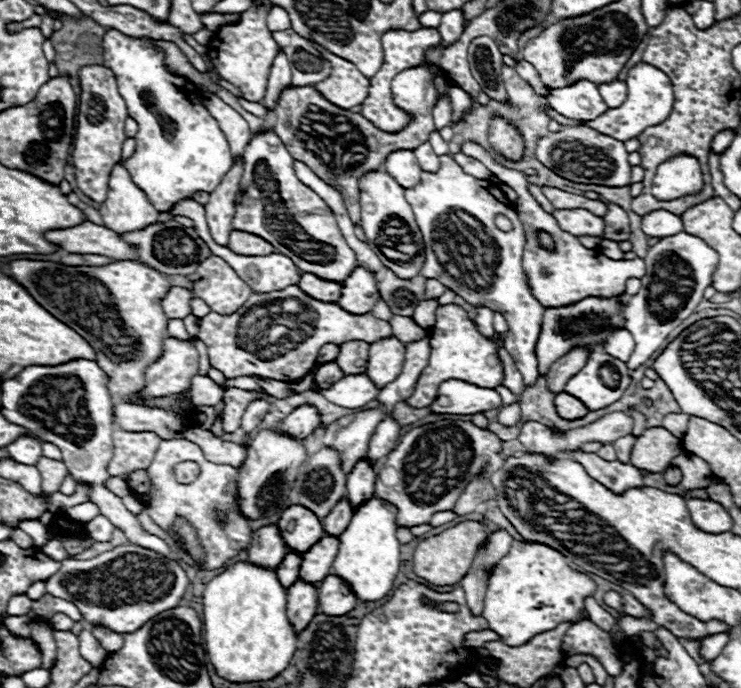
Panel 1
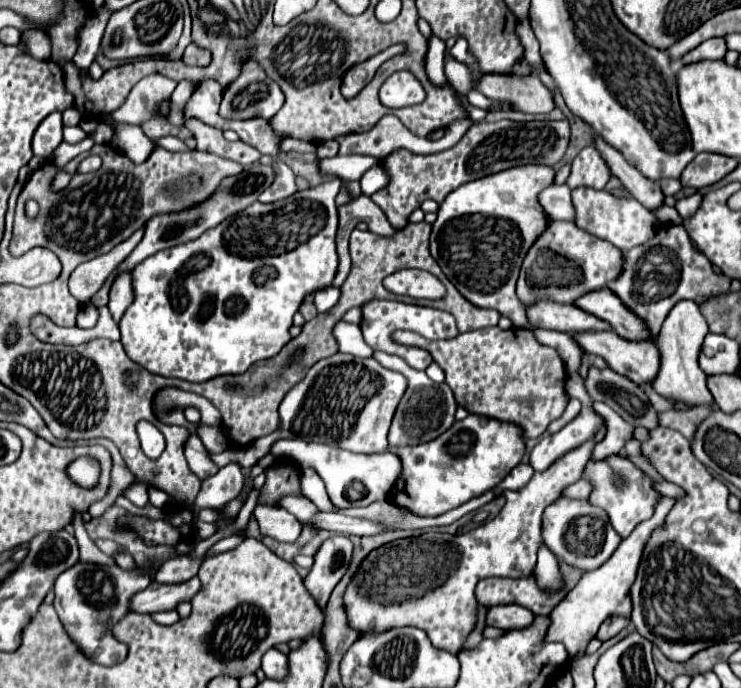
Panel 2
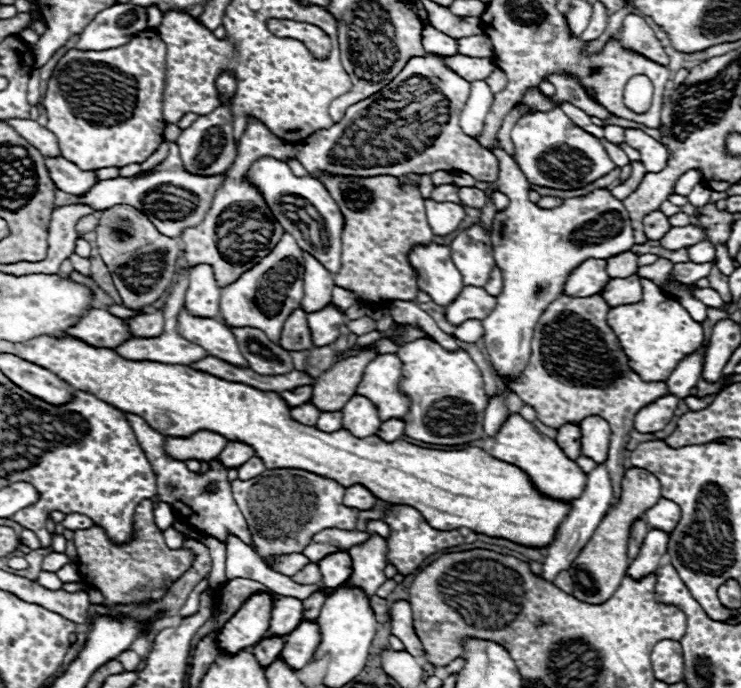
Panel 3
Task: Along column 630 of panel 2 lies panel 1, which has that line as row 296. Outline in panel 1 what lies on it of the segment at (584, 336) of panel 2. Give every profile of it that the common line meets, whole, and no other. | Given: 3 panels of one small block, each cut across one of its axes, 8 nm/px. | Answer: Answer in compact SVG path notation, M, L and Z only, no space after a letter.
M356 266L354 272L344 280L344 288L338 304L342 304L346 312L366 314L376 306L378 300L380 294L378 294L376 276L368 268Z

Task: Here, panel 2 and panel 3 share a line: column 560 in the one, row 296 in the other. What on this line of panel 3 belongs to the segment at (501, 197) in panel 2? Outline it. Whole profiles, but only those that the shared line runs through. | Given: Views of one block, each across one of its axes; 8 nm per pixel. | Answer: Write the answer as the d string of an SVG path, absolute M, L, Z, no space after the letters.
M334 286L334 290L332 290L332 302L330 302L330 304L334 304L336 308L340 308L340 310L344 312L346 308L354 306L356 302L358 302L358 296L354 296L354 292L350 292L350 290L346 290L346 288Z

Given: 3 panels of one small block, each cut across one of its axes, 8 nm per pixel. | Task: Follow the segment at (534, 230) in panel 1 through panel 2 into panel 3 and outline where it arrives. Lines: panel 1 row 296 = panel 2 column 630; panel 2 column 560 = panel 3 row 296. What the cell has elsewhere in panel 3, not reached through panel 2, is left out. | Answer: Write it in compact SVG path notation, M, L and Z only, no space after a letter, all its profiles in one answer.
M630 276L630 278L610 278L606 288L602 288L602 292L598 292L604 296L604 300L610 304L610 308L620 306L620 304L634 304L642 300L642 286L638 276Z

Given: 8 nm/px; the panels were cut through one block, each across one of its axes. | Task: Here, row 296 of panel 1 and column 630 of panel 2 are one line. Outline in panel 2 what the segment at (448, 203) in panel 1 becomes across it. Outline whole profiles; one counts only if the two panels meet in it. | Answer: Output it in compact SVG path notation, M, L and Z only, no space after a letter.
M610 456L602 462L590 460L586 464L584 478L588 482L594 482L594 494L590 494L590 502L594 502L594 506L600 506L608 512L614 530L622 538L628 538L640 522L644 522L652 516L654 504L660 498L658 492L654 492L654 488L652 488L652 480L646 474L642 474L630 460L626 460L622 456Z

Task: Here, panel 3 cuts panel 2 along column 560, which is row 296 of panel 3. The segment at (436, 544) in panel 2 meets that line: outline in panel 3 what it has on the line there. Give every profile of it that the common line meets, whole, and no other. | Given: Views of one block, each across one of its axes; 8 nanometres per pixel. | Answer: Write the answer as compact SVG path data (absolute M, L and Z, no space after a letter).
M462 288L454 304L444 308L444 314L450 324L458 326L464 320L484 320L494 306L496 296L486 294L484 288Z

